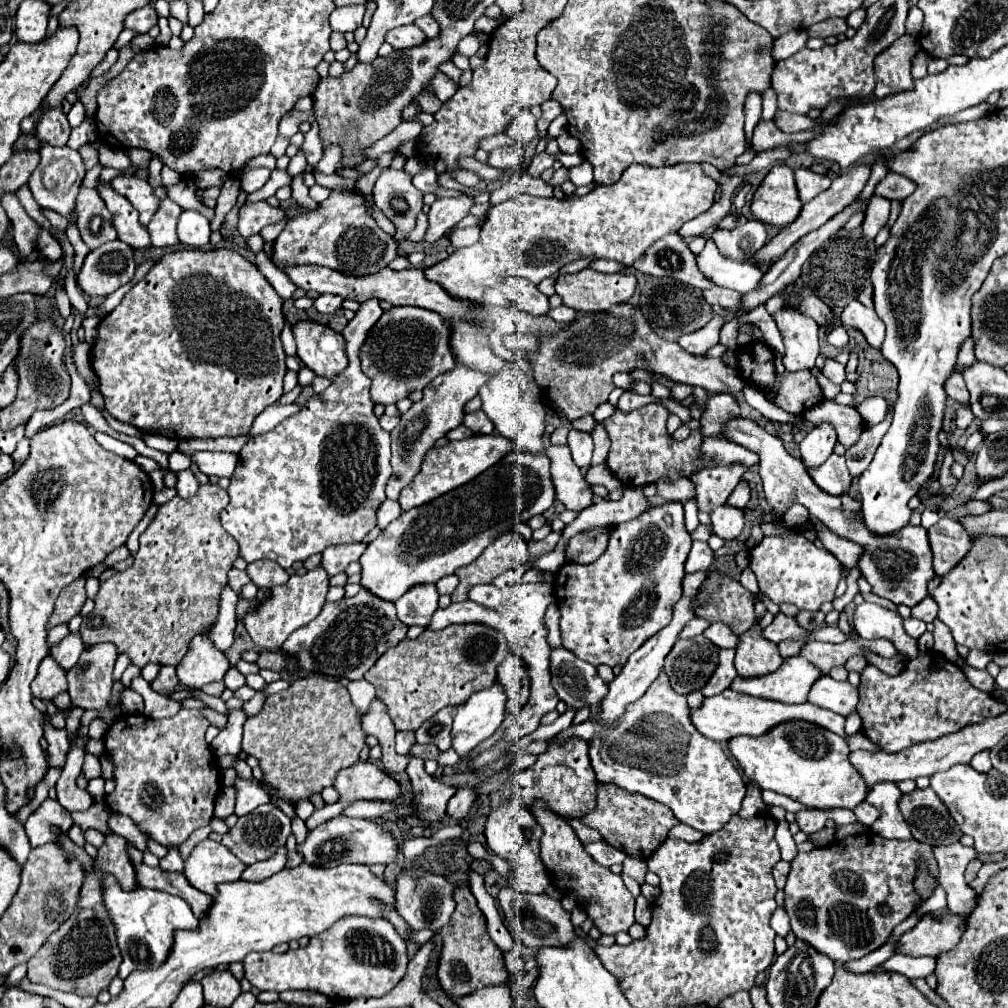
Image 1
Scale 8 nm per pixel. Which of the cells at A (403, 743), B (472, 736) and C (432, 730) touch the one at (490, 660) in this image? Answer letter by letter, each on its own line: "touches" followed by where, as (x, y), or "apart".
A: touches (406, 730)
B: touches (474, 692)
C: touches (434, 714)

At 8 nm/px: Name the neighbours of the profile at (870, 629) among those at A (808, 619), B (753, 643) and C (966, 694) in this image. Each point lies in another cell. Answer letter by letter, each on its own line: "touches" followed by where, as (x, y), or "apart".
A: apart
B: apart
C: touches (913, 657)

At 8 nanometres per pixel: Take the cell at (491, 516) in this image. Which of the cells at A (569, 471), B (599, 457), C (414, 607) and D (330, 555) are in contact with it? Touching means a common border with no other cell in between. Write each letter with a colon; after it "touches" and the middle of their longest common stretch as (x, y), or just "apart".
A: touches (551, 477)
B: apart
C: touches (412, 588)
D: touches (362, 553)

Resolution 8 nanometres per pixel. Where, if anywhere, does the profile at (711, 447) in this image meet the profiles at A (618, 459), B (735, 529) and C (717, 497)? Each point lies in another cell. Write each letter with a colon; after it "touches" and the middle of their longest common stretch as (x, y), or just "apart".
A: touches (703, 454)
B: apart
C: touches (734, 462)

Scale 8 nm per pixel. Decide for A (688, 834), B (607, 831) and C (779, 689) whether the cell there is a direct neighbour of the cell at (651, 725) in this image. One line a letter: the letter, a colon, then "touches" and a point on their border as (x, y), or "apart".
A: touches (692, 827)
B: touches (642, 796)
C: apart

